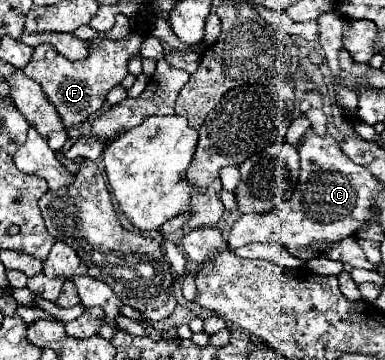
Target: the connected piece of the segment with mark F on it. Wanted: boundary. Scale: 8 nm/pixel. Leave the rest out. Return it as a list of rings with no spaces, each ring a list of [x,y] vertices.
[[[143,18],[137,20],[137,26],[131,30],[131,34],[125,40],[117,42],[99,37],[92,38],[89,40],[91,42],[89,58],[79,62],[69,62],[55,48],[49,48],[49,44],[39,44],[23,72],[25,76],[37,80],[43,86],[43,92],[55,104],[59,116],[63,118],[65,128],[69,128],[71,124],[81,124],[83,120],[91,120],[91,116],[95,116],[95,112],[105,102],[109,90],[121,84],[121,80],[127,76],[127,60],[133,54],[139,54],[139,46],[147,34],[145,26],[147,24],[143,22]]]

